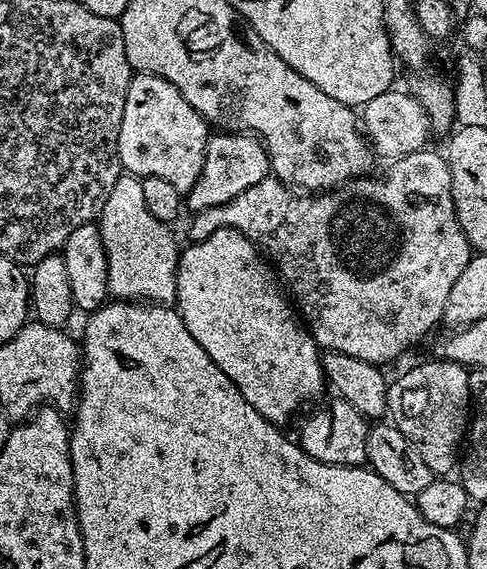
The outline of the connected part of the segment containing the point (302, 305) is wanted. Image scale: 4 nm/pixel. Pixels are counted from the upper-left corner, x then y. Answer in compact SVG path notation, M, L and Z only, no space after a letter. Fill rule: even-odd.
M432 148L416 150L410 154L404 154L402 158L392 159L386 166L389 167L386 168L382 178L358 176L324 192L298 192L272 176L264 178L259 184L251 184L251 188L247 188L247 192L239 192L239 196L235 196L235 200L227 200L225 204L196 211L189 222L188 241L207 240L207 236L211 236L211 232L219 232L219 228L239 231L243 236L250 238L271 259L276 273L283 279L300 317L322 351L334 350L340 354L355 356L355 360L367 360L378 364L393 362L404 350L411 349L436 322L440 323L444 319L447 296L450 294L455 280L459 280L459 272L463 272L463 268L467 268L471 257L471 247L455 216L455 204L451 196L451 172L444 153L436 154Z

